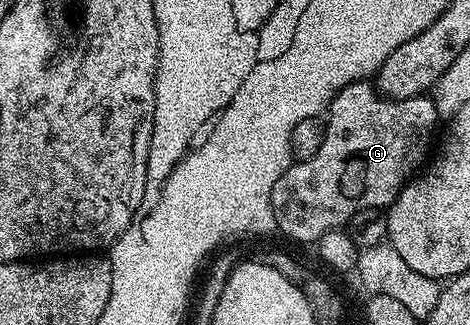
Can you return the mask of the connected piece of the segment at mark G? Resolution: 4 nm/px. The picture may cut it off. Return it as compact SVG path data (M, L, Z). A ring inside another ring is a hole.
M369 80L354 81L344 87L330 100L324 121L326 134L324 143L320 143L320 151L316 151L312 159L291 163L284 175L276 179L276 187L272 189L272 207L277 232L294 241L317 243L328 231L342 229L365 209L385 210L431 156L430 140L438 123L440 116L429 96L393 101L391 97L382 96Z

